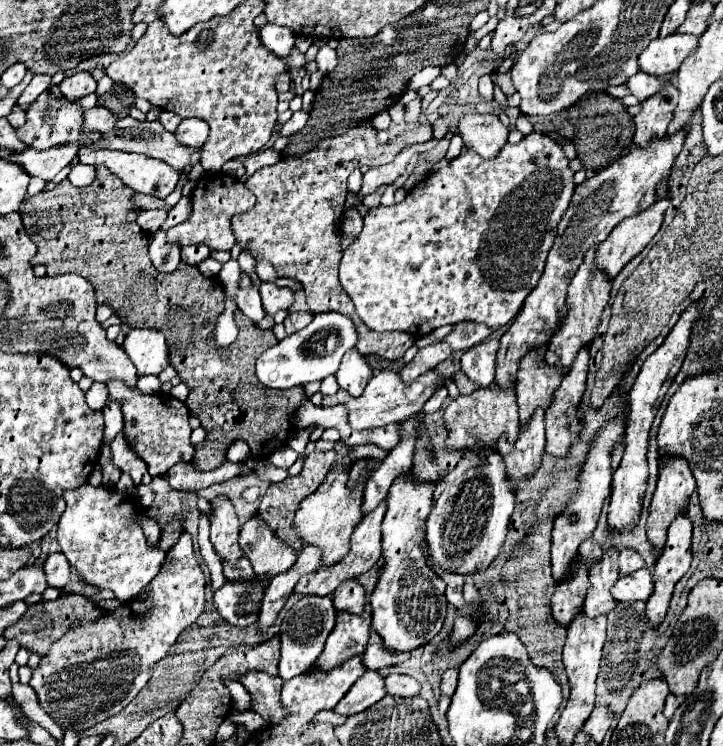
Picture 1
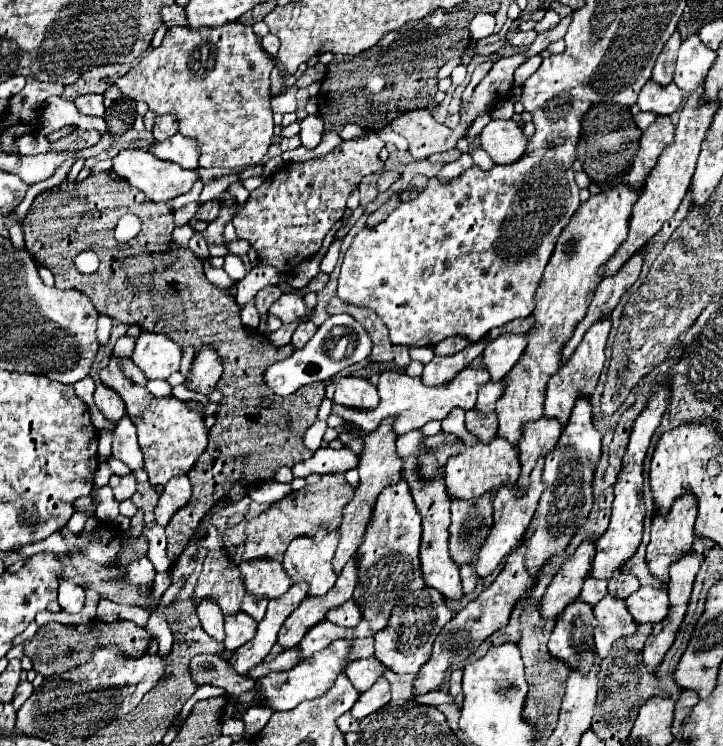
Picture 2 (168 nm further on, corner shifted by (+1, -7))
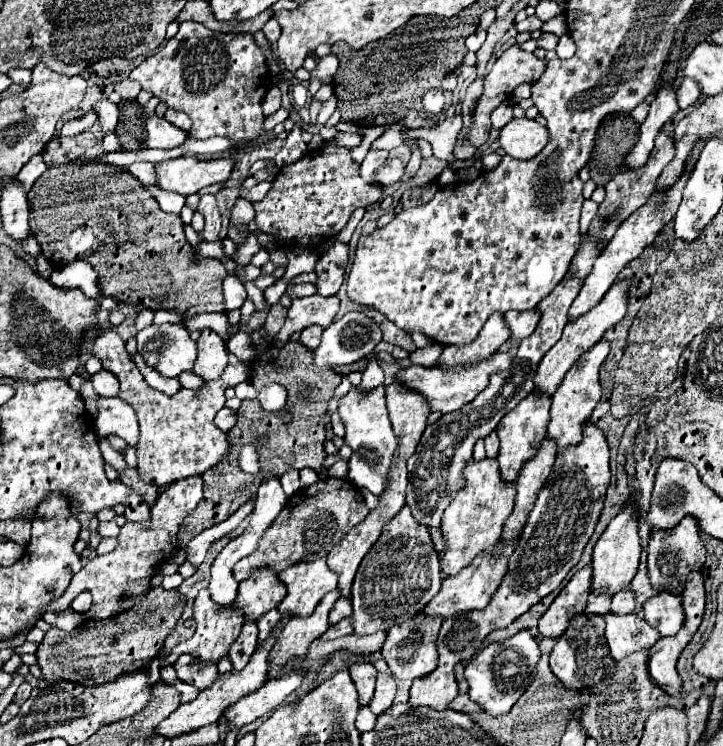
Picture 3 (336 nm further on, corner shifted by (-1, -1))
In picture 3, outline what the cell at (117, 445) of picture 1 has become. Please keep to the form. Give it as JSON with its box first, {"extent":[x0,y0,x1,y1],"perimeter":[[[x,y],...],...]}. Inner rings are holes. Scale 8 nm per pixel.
{"extent":[95,396,137,446],"perimeter":[[[97,396],[97,418],[95,430],[99,436],[115,434],[123,438],[127,444],[137,446],[137,416],[133,414],[131,406],[121,398],[103,398]]]}

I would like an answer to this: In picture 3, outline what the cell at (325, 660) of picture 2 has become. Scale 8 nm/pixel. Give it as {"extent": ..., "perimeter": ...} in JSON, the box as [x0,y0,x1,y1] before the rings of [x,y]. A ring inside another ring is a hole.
{"extent":[223,672,305,730],"perimeter":[[[293,672],[293,674],[287,674],[283,678],[277,678],[277,680],[271,678],[265,686],[261,686],[253,694],[239,698],[235,704],[231,704],[223,712],[223,718],[227,720],[229,730],[233,730],[233,728],[239,730],[245,724],[251,724],[253,720],[257,720],[263,714],[277,708],[281,702],[285,702],[285,698],[291,692],[295,692],[301,686],[303,678],[305,676],[301,672]]]}

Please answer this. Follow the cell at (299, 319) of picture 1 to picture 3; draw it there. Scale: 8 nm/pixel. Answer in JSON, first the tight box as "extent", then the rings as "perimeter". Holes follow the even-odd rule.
{"extent":[301,326,321,350],"perimeter":[[[309,326],[301,332],[301,344],[307,346],[309,350],[315,350],[319,346],[319,340],[321,340],[321,328],[319,326]]]}

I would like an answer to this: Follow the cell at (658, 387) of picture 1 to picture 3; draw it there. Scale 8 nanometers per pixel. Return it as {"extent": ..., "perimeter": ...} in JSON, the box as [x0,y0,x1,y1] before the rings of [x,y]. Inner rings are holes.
{"extent":[591,498,641,594],"perimeter":[[[633,498],[627,500],[627,506],[623,512],[619,512],[611,524],[607,526],[607,530],[603,532],[603,536],[597,540],[595,550],[593,550],[593,560],[591,560],[591,568],[593,568],[593,582],[591,582],[591,590],[593,594],[617,594],[619,590],[629,588],[631,580],[637,574],[639,568],[639,554],[641,554],[641,544],[639,544],[639,534],[637,534],[637,516],[633,514]]]}

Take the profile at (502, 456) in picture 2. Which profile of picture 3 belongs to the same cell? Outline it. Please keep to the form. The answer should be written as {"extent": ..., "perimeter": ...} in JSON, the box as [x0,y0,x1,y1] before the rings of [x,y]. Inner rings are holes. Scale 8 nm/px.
{"extent":[441,460,515,576],"perimeter":[[[481,460],[471,462],[469,468],[465,468],[467,486],[457,494],[455,502],[451,502],[449,510],[445,510],[443,522],[441,522],[441,534],[445,540],[443,556],[441,556],[441,568],[445,576],[459,574],[465,566],[473,562],[475,556],[493,552],[493,546],[497,544],[501,536],[501,526],[513,512],[515,502],[515,486],[505,484],[499,474],[497,460]]]}

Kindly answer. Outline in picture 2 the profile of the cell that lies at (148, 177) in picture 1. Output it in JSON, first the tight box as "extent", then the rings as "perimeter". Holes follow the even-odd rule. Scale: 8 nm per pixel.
{"extent":[112,150,199,202],"perimeter":[[[124,150],[113,159],[112,169],[129,182],[129,186],[139,188],[151,202],[169,202],[173,198],[177,198],[179,194],[185,194],[193,182],[199,178],[195,170],[185,170],[179,164],[167,162],[167,160],[159,160],[157,156],[143,152],[143,150]]]}

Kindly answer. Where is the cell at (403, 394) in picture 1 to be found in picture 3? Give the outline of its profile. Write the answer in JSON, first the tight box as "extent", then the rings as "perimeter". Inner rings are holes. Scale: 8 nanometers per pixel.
{"extent":[395,352,511,412],"perimeter":[[[495,352],[489,358],[469,364],[469,366],[455,366],[455,368],[423,368],[423,366],[411,366],[411,368],[403,368],[395,380],[399,380],[401,384],[409,386],[411,390],[417,390],[419,394],[423,394],[425,398],[429,398],[431,410],[439,410],[439,412],[455,412],[459,408],[463,408],[465,404],[469,404],[471,400],[475,400],[475,396],[479,392],[483,392],[489,386],[489,376],[501,370],[507,370],[511,366],[511,356],[505,352]]]}

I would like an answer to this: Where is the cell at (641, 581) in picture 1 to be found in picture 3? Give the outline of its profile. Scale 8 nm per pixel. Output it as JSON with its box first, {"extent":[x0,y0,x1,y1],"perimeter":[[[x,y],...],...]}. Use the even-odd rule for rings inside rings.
{"extent":[643,594,685,636],"perimeter":[[[655,594],[649,602],[645,602],[643,616],[647,624],[653,626],[661,636],[675,636],[685,622],[681,596]]]}

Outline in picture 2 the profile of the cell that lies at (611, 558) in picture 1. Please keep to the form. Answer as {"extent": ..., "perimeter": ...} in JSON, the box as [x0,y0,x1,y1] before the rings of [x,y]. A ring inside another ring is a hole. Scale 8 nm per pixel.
{"extent":[593,592,637,658],"perimeter":[[[607,592],[603,600],[599,600],[593,606],[593,612],[599,622],[595,628],[595,650],[601,658],[605,658],[611,644],[617,638],[633,634],[637,624],[633,616],[627,612],[625,602],[619,596],[613,596],[611,592]]]}

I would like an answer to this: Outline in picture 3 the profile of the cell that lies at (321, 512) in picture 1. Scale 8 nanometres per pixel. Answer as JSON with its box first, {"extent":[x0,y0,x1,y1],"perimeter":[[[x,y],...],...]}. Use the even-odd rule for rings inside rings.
{"extent":[277,556,337,618],"perimeter":[[[317,556],[315,562],[299,562],[283,570],[279,578],[287,586],[287,596],[277,610],[291,618],[311,616],[321,598],[337,590],[337,574],[327,568],[325,556]]]}

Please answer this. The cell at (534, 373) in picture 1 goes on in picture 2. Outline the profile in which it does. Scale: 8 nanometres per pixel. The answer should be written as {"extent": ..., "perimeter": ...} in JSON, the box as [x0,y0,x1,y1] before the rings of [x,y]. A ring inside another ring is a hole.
{"extent":[517,416,561,488],"perimeter":[[[545,416],[523,424],[523,432],[517,442],[519,460],[521,460],[521,474],[517,480],[519,488],[527,488],[527,476],[531,472],[531,468],[535,466],[539,456],[547,454],[551,450],[551,446],[557,444],[559,432],[561,432],[559,420],[551,420]]]}

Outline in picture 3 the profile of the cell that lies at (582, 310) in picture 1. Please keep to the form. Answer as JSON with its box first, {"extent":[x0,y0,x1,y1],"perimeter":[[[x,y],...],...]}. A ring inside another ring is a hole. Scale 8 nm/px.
{"extent":[547,340,609,450],"perimeter":[[[605,340],[597,342],[593,350],[585,352],[581,360],[575,362],[575,366],[565,374],[561,386],[557,388],[553,402],[551,402],[551,422],[547,428],[547,438],[557,442],[557,450],[563,450],[565,446],[575,446],[583,438],[583,426],[589,420],[593,408],[597,406],[601,398],[601,386],[599,386],[599,366],[609,354],[609,344]]]}

